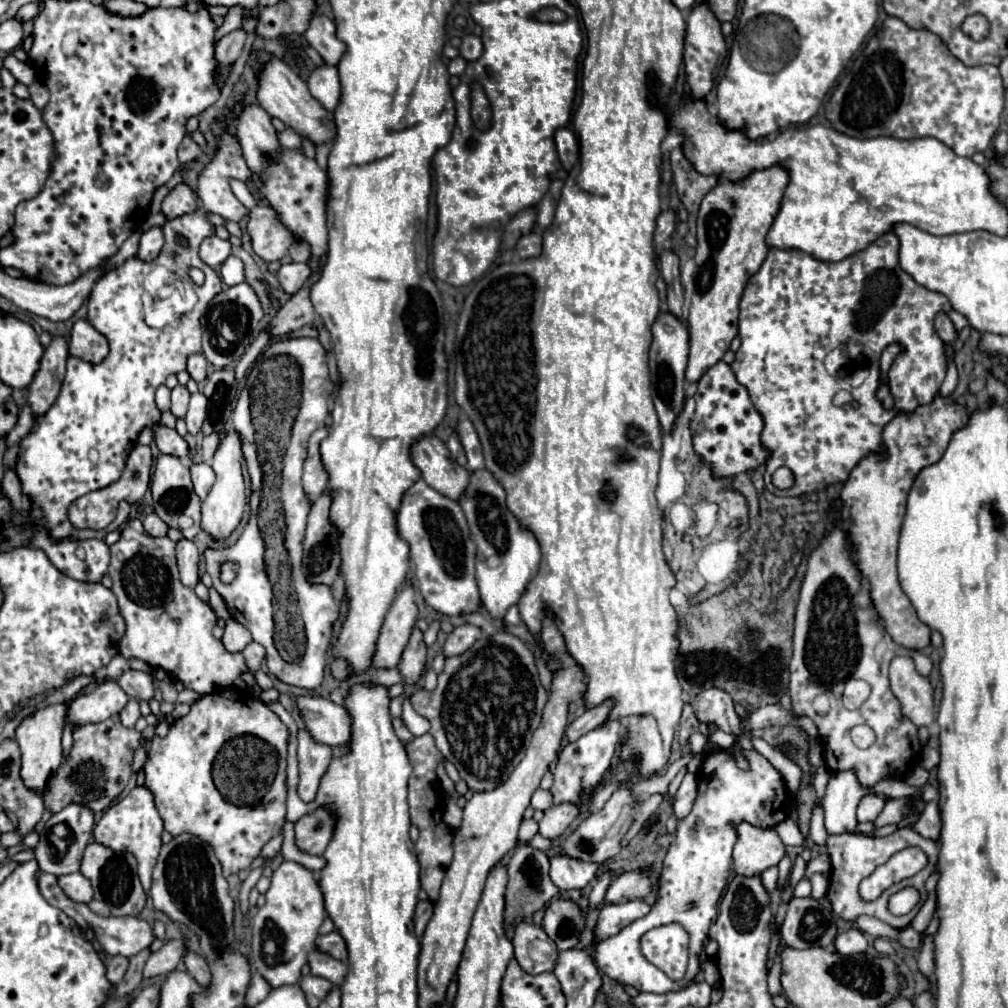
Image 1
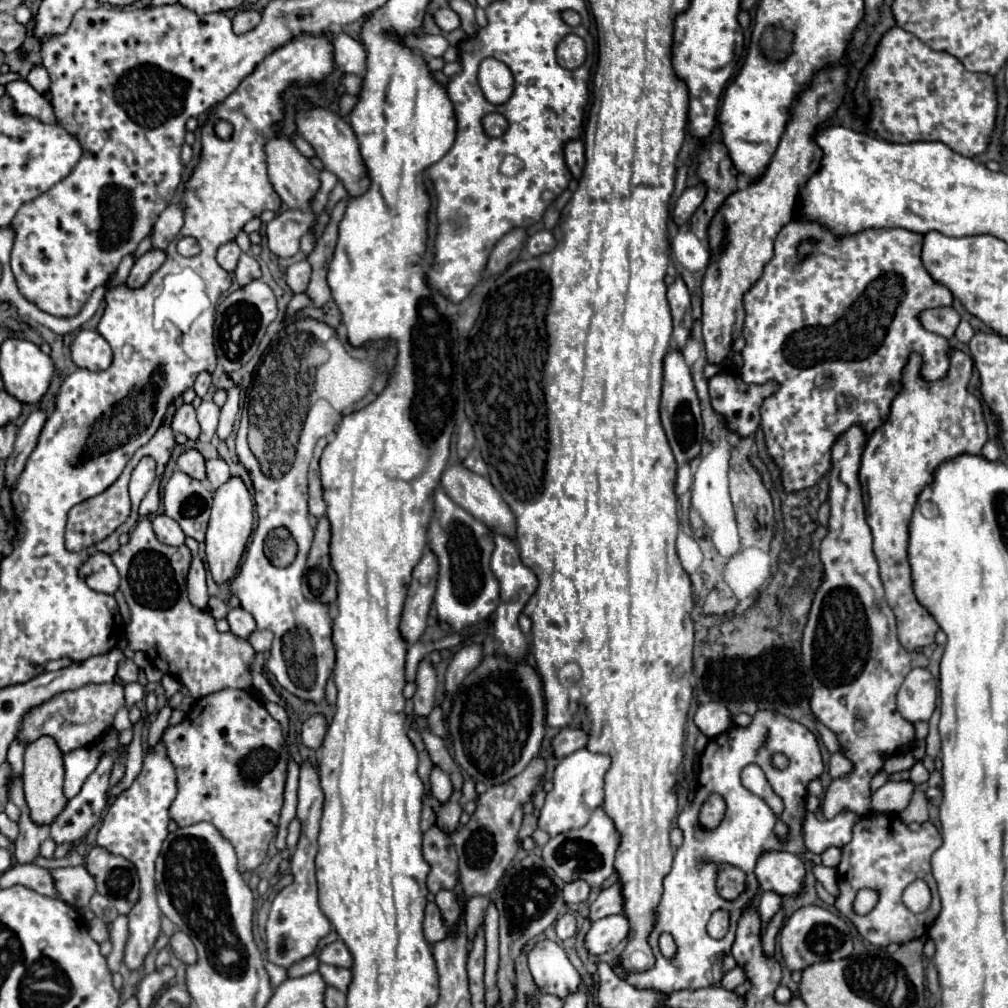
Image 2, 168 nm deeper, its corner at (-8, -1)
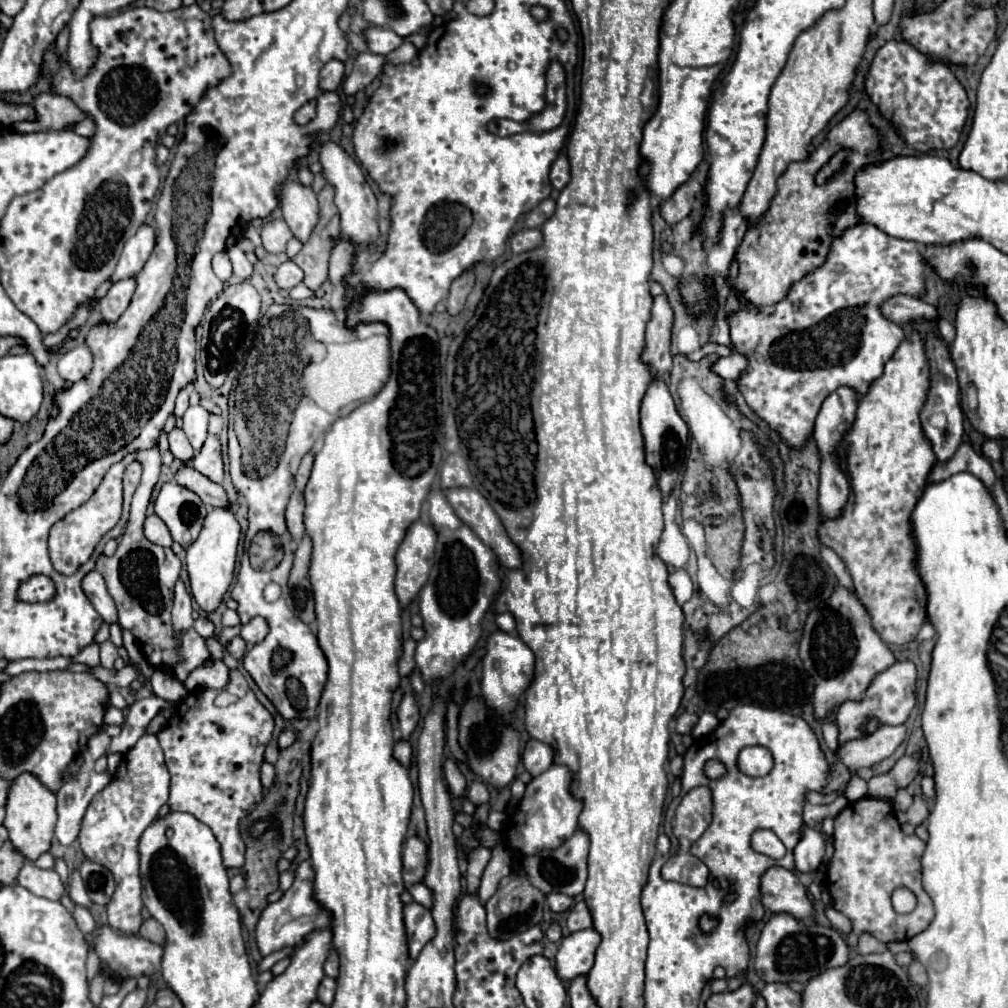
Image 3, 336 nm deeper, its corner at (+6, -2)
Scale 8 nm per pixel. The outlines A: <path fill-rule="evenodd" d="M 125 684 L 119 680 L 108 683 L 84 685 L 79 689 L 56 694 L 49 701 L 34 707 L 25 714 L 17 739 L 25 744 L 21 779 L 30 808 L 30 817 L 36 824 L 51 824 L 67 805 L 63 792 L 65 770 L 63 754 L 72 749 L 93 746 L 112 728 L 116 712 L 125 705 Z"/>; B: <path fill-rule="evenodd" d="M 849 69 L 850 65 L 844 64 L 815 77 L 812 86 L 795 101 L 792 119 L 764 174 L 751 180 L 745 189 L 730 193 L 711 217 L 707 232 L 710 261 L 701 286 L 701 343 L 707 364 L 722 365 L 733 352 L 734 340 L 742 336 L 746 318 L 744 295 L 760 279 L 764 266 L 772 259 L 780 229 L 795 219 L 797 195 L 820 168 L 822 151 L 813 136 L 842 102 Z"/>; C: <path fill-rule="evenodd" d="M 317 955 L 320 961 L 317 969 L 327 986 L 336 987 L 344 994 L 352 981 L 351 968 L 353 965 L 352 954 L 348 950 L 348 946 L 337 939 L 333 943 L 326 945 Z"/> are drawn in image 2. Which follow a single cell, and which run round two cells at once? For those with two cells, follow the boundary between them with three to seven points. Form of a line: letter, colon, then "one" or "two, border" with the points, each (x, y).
A: two, border (26, 745), (38, 736), (49, 735), (55, 741), (62, 754)
B: one
C: two, border (320, 962), (335, 966), (350, 968)

